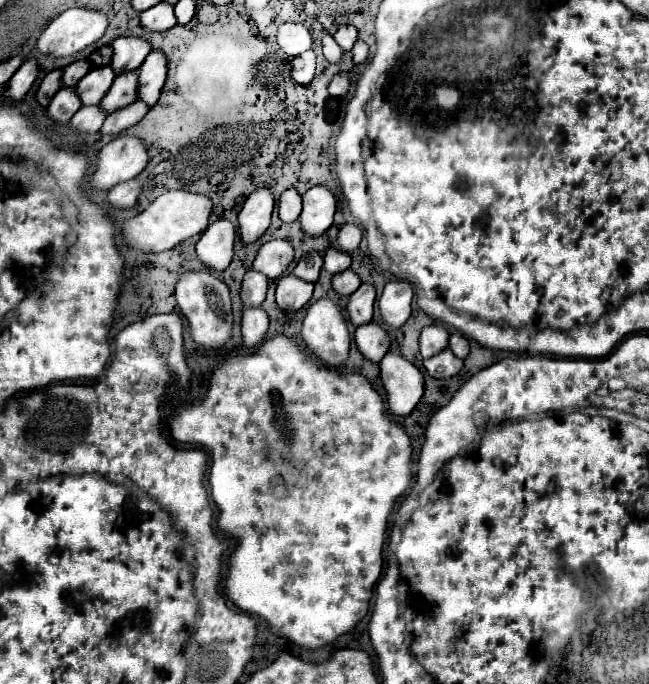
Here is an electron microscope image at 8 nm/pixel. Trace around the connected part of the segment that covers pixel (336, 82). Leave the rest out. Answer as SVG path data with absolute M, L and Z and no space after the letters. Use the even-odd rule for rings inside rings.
M336 73L332 77L332 81L328 83L328 93L332 97L342 97L348 93L348 87L350 87L350 81L348 81L348 73Z

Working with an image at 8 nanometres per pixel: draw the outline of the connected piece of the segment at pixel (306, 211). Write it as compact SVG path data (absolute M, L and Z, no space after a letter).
M318 185L318 187L312 187L308 193L304 193L302 201L304 201L304 207L298 217L302 231L308 237L324 235L330 229L332 217L336 211L334 195L330 193L328 187Z

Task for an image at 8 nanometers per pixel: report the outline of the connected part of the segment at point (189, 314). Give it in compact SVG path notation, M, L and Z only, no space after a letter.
M210 271L184 273L176 285L176 301L178 301L180 313L188 319L192 339L200 347L204 347L204 349L226 347L226 343L232 335L234 315L232 315L232 303L230 303L230 289L226 287L224 281L220 281Z

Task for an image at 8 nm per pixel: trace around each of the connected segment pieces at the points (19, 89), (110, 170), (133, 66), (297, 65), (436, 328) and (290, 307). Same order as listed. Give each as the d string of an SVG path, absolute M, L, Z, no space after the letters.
M34 59L26 61L20 65L20 69L12 75L12 79L8 81L8 87L6 87L6 95L14 101L20 101L32 87L34 79L38 75L38 65Z
M120 135L102 147L98 153L96 171L92 173L90 185L94 191L110 191L110 187L134 179L142 173L148 163L146 147L136 137Z
M118 37L112 43L112 49L114 49L114 55L112 55L110 67L112 71L116 71L116 75L136 71L144 63L146 55L150 53L148 41L140 37Z
M310 49L298 57L294 57L290 61L292 65L292 79L300 85L306 85L312 81L314 77L314 69L316 69L316 53Z
M428 325L422 329L420 335L420 355L424 359L444 351L448 347L448 331L442 325Z
M286 275L278 281L276 289L276 301L278 309L284 313L296 313L300 311L312 297L314 285L308 281L300 281L294 275Z

